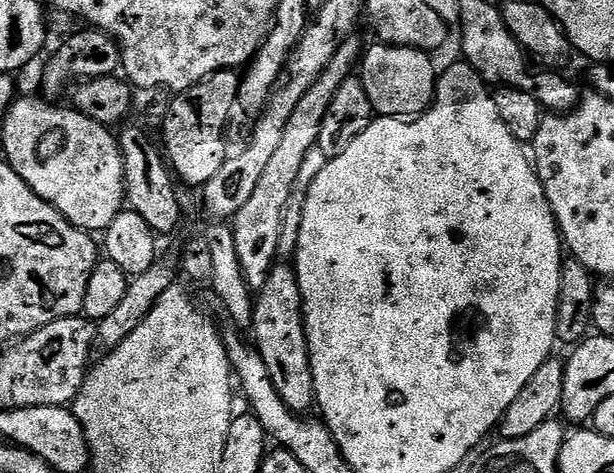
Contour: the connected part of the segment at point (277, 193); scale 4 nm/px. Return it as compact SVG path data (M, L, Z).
M340 65L328 67L318 77L317 83L311 85L307 93L303 93L303 101L295 105L295 113L291 113L291 121L287 121L287 129L283 129L279 149L271 153L271 162L266 166L253 196L243 204L243 209L239 209L239 213L231 221L235 253L239 253L239 265L243 265L243 277L255 293L261 291L263 285L267 285L267 277L273 272L281 255L281 233L285 211L290 203L294 202L293 191L298 190L299 169L303 169L307 153L315 150L319 133L323 129L323 121L327 117L327 109L331 109L331 101L335 101L335 93L346 78L347 72Z

